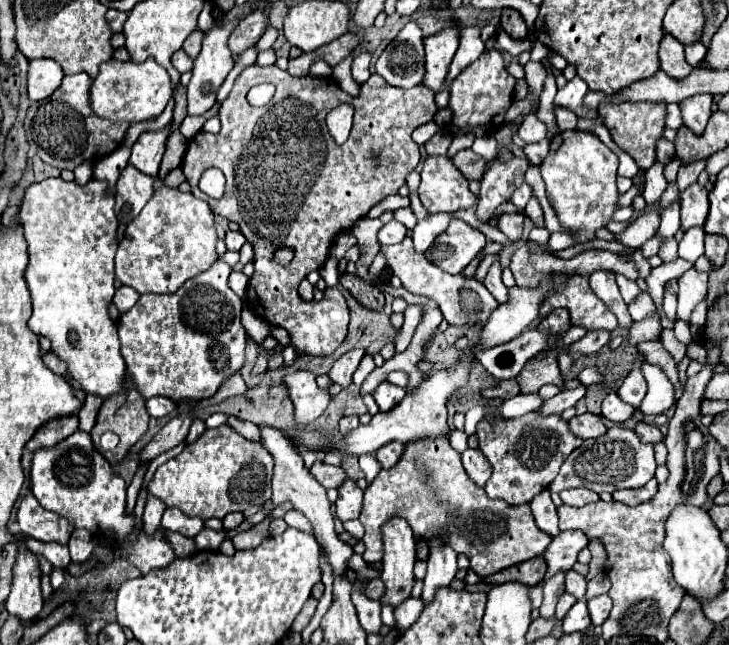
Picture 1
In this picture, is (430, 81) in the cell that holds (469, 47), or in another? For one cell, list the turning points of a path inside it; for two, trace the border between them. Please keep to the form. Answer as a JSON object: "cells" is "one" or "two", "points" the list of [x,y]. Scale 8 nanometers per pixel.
{"cells":"two","points":[[447,88],[445,82],[450,63],[459,47],[459,30]]}

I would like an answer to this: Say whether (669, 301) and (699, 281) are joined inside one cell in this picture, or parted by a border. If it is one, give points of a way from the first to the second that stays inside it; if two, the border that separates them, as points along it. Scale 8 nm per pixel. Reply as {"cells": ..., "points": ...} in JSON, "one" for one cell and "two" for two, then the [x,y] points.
{"cells":"two","points":[[677,320],[676,309],[678,309],[679,280]]}

